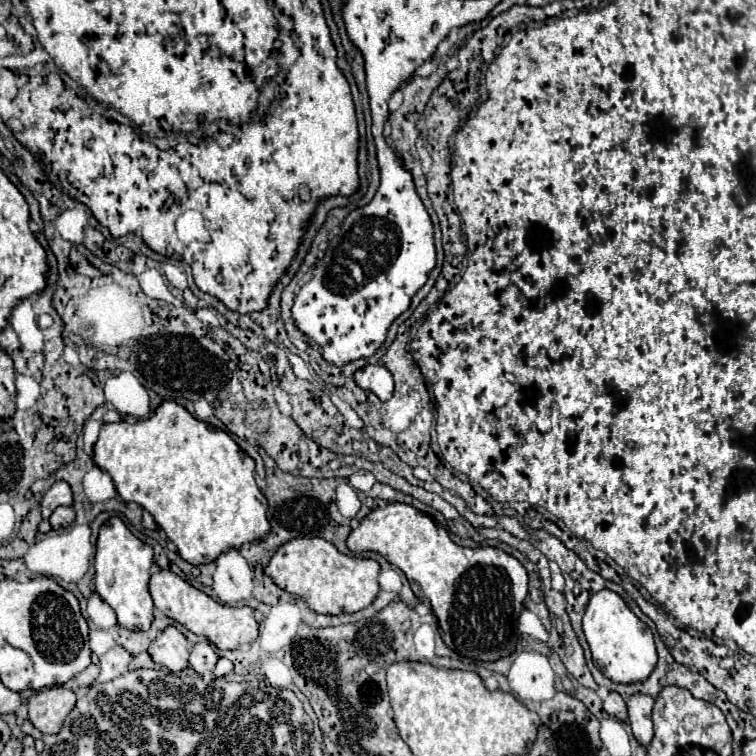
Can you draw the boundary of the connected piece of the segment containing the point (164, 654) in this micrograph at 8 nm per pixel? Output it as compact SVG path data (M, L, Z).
M168 626L158 634L158 638L148 646L148 654L160 666L178 672L188 666L188 640L174 626Z

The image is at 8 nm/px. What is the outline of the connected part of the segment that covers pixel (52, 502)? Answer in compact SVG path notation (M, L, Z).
M58 480L52 484L52 488L44 494L42 502L40 502L40 510L42 510L42 518L50 518L50 514L54 512L54 508L58 506L72 506L72 492L68 482Z

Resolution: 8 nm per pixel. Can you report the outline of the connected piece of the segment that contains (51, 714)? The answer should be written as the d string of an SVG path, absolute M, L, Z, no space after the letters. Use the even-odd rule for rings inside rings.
M52 686L36 692L28 700L28 720L42 734L58 734L66 714L74 708L76 696L64 686Z

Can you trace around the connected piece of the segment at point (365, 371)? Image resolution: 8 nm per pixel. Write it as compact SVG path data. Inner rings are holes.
M368 364L368 366L360 368L360 370L356 370L354 380L356 380L356 384L360 388L374 392L382 402L390 400L392 394L394 394L392 374L382 364Z

